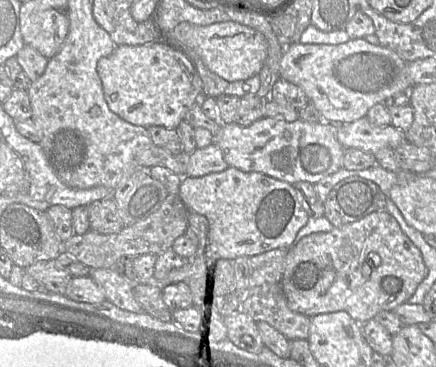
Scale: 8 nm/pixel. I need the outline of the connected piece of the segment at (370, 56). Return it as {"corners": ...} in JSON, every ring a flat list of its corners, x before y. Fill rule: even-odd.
{"corners":[[364,38,361,39,350,39,346,43,337,44,337,45,327,45,327,44,301,44,295,43,286,47,283,53,283,56,280,60,280,77,290,83,293,83,300,87,305,94,307,95,310,104,312,104,316,110,321,114,322,119,325,122,333,123,333,124,344,124,344,123,351,123,357,121,365,116,371,107,378,103,384,104,384,102,399,93,409,92,410,97,410,90,413,87,411,84,411,80,407,75,407,62,404,61,396,52,381,45,372,45]]}

